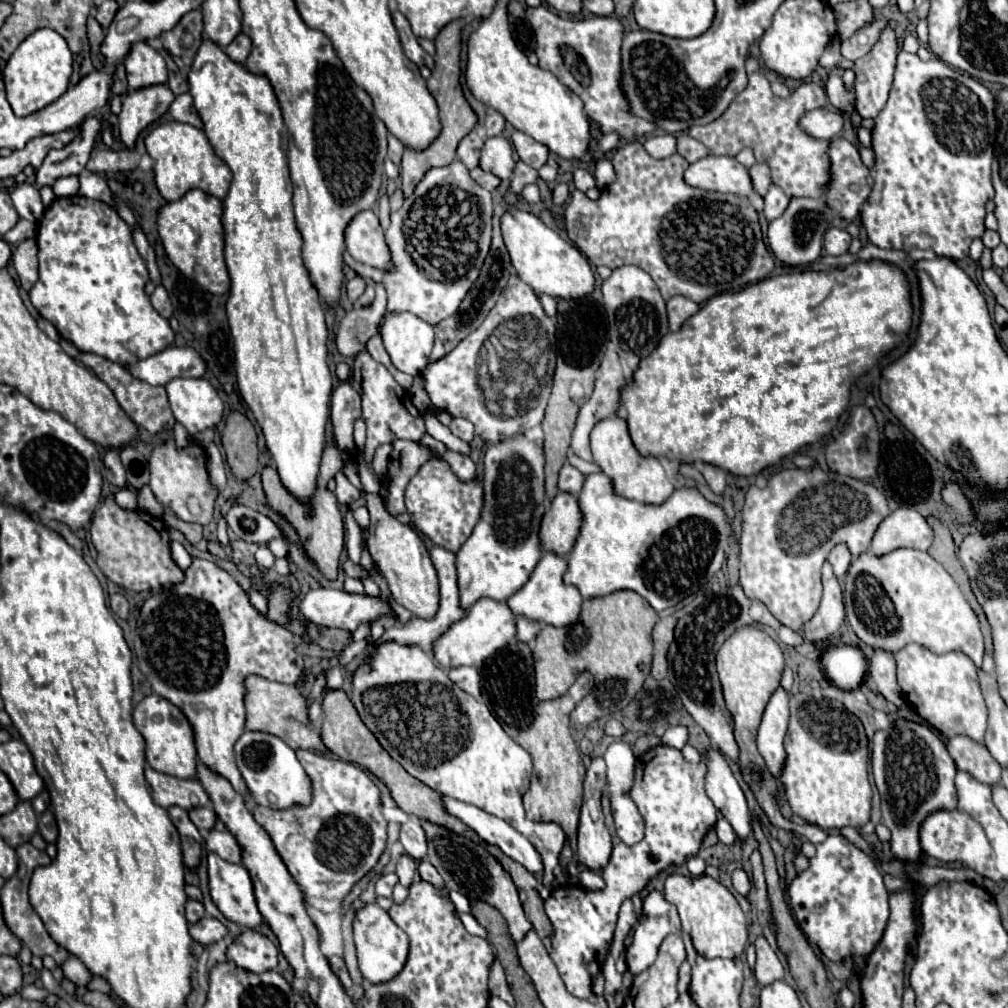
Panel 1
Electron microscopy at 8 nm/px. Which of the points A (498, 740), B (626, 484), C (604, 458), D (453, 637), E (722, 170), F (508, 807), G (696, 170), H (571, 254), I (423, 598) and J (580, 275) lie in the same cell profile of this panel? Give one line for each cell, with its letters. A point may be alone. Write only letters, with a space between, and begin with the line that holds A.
A F
B C
D
E G
H J
I

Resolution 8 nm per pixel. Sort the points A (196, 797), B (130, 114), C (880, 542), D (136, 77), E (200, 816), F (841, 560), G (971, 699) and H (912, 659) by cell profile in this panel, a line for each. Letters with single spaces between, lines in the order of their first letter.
A
B
C
D
E
F
G H

